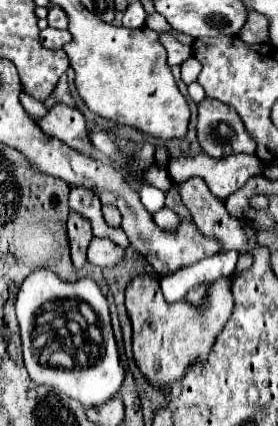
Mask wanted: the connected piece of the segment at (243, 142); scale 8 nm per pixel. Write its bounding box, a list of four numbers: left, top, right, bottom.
[196,98,256,158]

